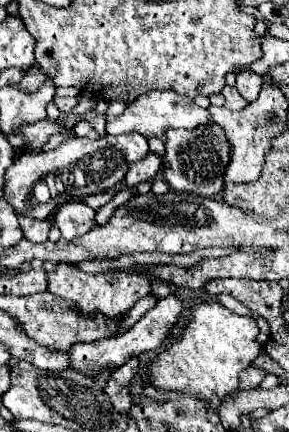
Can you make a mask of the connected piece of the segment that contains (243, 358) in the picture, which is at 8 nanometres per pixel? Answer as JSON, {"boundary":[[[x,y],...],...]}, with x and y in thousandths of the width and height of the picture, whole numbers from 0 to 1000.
{"boundary":[[[758,701],[675,706],[626,780],[522,836],[522,887],[564,905],[654,910],[751,951],[772,919],[827,905],[827,863],[917,817],[889,794],[889,775],[896,762],[875,734],[813,729]]]}

